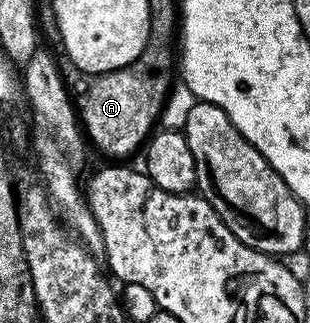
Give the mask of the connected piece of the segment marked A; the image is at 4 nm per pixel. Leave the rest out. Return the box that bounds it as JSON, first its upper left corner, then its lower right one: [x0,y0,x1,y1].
[73,62,167,160]

